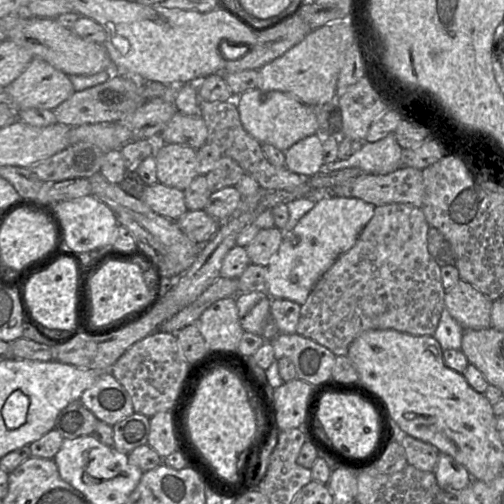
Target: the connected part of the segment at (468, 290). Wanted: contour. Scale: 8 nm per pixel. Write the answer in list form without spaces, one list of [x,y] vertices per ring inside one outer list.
[[[459,280],[445,294],[445,308],[464,329],[491,327],[492,301],[470,283]]]

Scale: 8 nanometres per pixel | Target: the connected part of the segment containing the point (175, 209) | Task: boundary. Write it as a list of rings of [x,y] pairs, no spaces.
[[[159,182],[146,185],[142,201],[158,215],[174,221],[188,211],[184,192]]]

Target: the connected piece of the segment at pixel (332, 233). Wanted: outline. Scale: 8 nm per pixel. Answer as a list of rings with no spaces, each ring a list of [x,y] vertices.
[[[326,196],[316,198],[314,207],[295,225],[292,231],[284,233],[280,247],[266,269],[266,292],[272,299],[287,299],[303,305],[318,280],[337,258],[350,250],[360,233],[371,220],[376,206],[358,198]]]

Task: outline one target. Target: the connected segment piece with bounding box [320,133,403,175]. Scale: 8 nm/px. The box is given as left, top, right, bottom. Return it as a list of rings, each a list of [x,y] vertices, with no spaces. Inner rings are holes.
[[[390,133],[379,141],[364,143],[358,152],[346,160],[324,163],[320,172],[360,168],[368,174],[385,175],[402,167],[402,152],[403,149],[398,144],[395,134]]]

